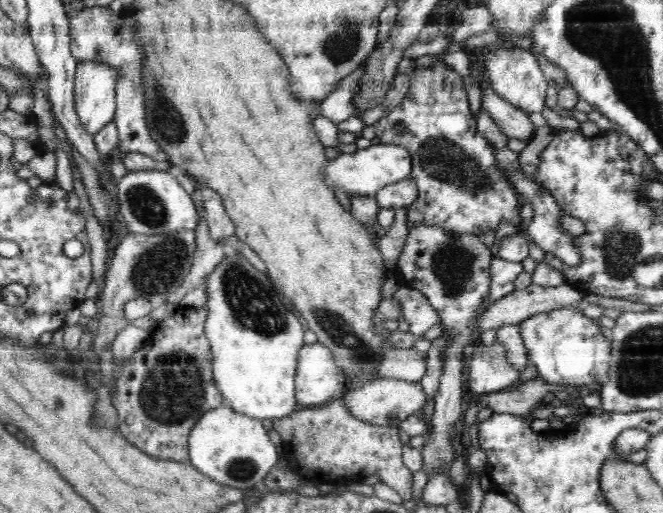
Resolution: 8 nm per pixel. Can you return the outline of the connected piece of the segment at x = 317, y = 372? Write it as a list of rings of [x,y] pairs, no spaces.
[[[316,341],[299,352],[295,394],[299,407],[316,407],[338,400],[346,394],[346,382],[332,351]]]

